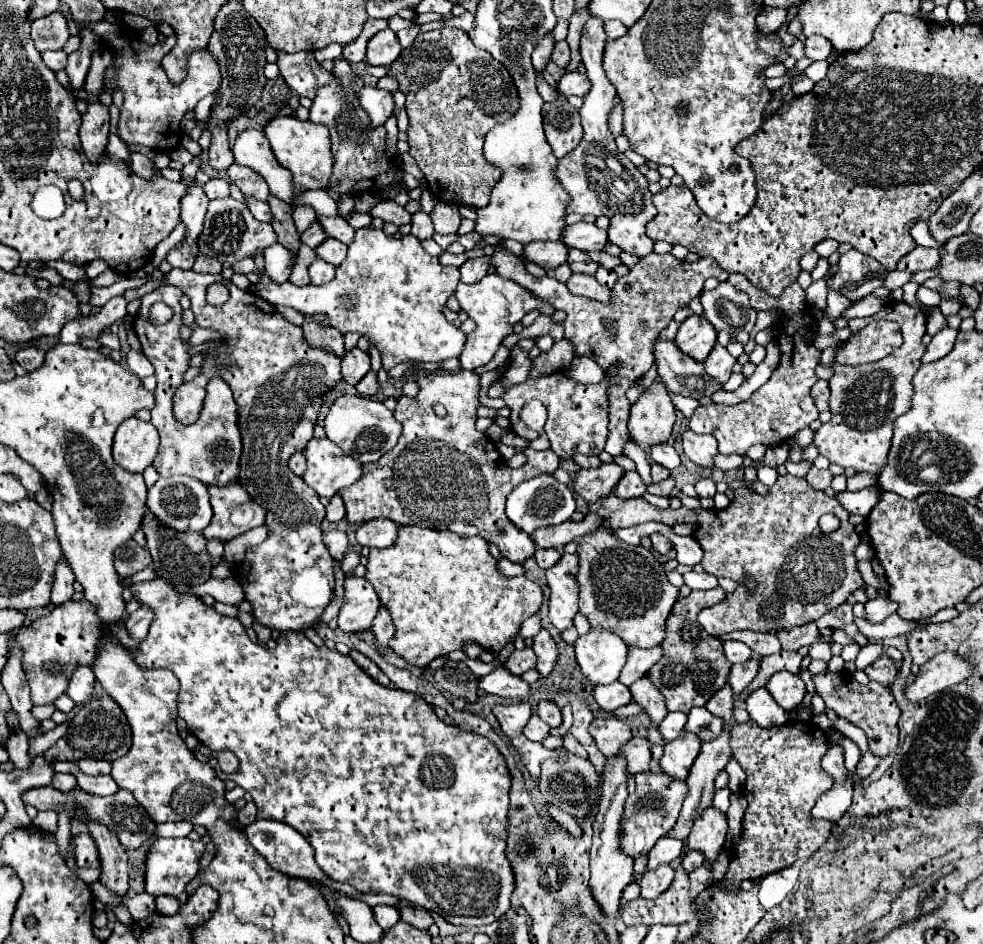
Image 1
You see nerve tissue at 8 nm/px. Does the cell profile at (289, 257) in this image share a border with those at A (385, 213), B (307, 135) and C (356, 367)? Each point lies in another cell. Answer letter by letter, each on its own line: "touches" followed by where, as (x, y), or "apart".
A: apart
B: apart
C: apart

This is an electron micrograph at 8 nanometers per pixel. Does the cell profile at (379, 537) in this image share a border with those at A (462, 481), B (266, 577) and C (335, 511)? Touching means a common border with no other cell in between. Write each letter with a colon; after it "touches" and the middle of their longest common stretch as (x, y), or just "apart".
A: touches (377, 518)
B: apart
C: apart

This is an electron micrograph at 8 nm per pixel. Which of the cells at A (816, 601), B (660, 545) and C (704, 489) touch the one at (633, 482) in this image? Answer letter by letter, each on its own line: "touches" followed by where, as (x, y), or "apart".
A: touches (627, 498)
B: apart
C: apart

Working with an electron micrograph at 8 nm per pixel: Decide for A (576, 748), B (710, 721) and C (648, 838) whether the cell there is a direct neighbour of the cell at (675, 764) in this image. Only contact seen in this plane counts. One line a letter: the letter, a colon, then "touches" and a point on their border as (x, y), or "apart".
A: apart
B: touches (694, 734)
C: touches (669, 774)

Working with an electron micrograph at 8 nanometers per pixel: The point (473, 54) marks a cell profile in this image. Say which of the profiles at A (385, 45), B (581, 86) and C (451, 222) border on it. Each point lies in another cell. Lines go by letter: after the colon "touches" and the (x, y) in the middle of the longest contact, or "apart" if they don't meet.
A: touches (396, 59)
B: apart
C: touches (450, 202)

